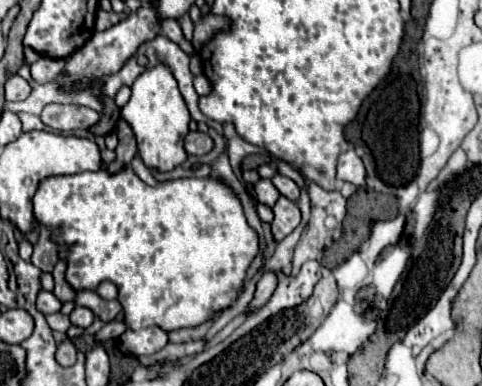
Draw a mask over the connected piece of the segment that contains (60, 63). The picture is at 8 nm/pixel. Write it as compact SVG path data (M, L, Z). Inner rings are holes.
M39 57L35 63L31 63L31 77L39 83L47 83L57 79L57 75L63 71L65 59L49 59L49 57Z

